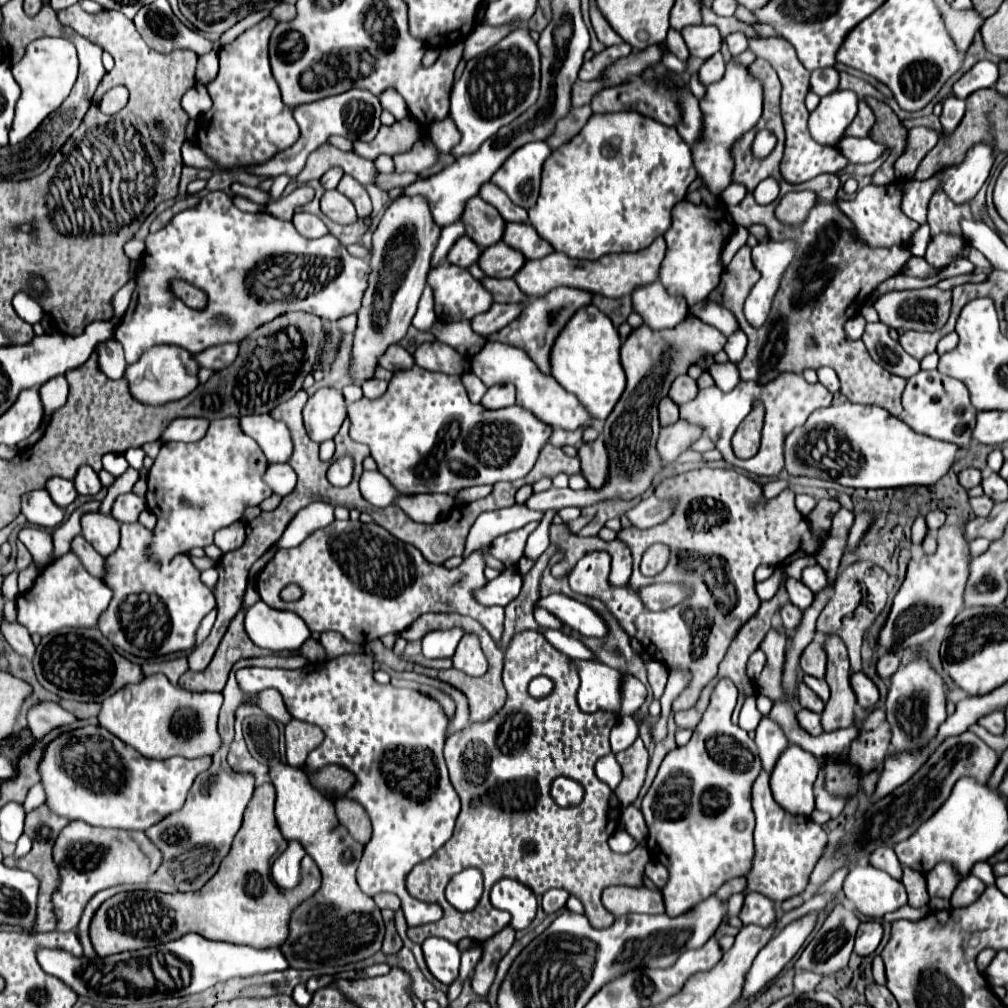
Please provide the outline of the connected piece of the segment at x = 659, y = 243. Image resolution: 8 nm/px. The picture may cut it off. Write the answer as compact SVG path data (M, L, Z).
M657 237L647 249L641 249L637 253L611 253L597 261L571 259L563 253L553 251L543 259L525 259L523 267L515 273L513 279L517 281L519 289L523 289L527 297L543 297L545 293L561 285L587 289L591 293L603 293L607 297L623 297L623 295L631 295L631 289L639 285L647 285L657 279L657 271L663 261L663 253L665 253L663 237Z

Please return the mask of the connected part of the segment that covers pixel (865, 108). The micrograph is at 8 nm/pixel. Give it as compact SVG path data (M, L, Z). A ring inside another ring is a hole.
M859 101L859 111L855 115L855 119L851 121L851 125L847 127L845 135L853 135L853 137L867 137L871 127L875 123L875 115L869 109L869 105L865 101Z

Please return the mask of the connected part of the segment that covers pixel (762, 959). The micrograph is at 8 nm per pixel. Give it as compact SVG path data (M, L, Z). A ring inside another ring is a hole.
M817 911L799 917L791 921L785 929L781 929L767 947L761 949L761 953L755 957L753 967L747 975L745 987L743 987L743 997L751 997L759 993L773 977L781 973L781 969L795 957L795 953L801 949L809 933L813 931L817 923Z

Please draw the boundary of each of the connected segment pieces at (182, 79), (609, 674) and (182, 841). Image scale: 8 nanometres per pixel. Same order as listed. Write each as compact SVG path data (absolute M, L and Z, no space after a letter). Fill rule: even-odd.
M73 5L71 9L59 11L57 19L63 25L77 31L85 39L89 39L91 43L109 51L115 59L115 67L109 73L105 73L103 81L99 83L99 87L95 91L95 97L89 105L89 111L85 115L83 125L91 125L93 121L99 121L101 111L99 111L97 103L99 103L99 99L105 91L109 91L115 85L125 85L131 93L129 103L127 103L127 111L149 111L149 113L137 115L137 117L143 117L143 115L151 117L151 139L149 141L155 141L155 127L153 127L155 119L163 121L163 127L167 129L167 149L163 149L163 161L159 161L159 157L157 157L157 163L161 163L161 185L163 187L173 185L173 191L175 191L175 197L177 197L177 183L179 183L179 175L181 175L181 167L183 167L181 145L185 141L183 133L185 133L185 127L187 127L187 121L189 121L185 109L181 107L181 97L187 89L191 89L195 85L197 55L193 51L187 51L187 49L185 51L181 49L181 51L175 51L175 53L169 53L169 55L155 53L153 49L147 49L147 45L139 37L133 21L119 11L113 11L113 9L103 9L103 11L93 15L93 13L83 11L79 5ZM123 35L133 35L131 45L127 41L129 37L123 37Z
M571 659L581 675L579 705L583 711L613 711L620 714L621 671L593 659Z
M270 655L267 657L241 659L232 667L227 683L222 691L224 703L221 713L219 713L219 723L217 723L217 731L221 735L221 747L219 751L213 755L213 765L207 773L201 773L195 779L195 785L191 787L185 805L175 811L169 813L167 817L163 817L159 823L151 825L145 835L155 843L155 847L161 851L163 861L157 869L157 877L159 881L175 887L177 891L197 891L205 885L205 881L209 881L217 869L219 863L223 861L223 857L227 855L227 849L235 837L235 833L239 831L239 825L243 821L243 811L251 799L253 793L253 785L255 785L255 777L251 773L239 773L233 771L231 767L227 767L227 751L229 751L229 743L233 741L233 723L235 723L235 709L242 705L253 704L261 707L269 717L287 723L291 719L291 715L285 709L285 703L281 699L281 695L275 689L265 689L261 691L261 695L254 698L245 695L238 686L235 679L235 673L238 669L245 667L263 667L263 668L283 668L283 669L299 669L305 667L309 662L303 656L280 656Z

